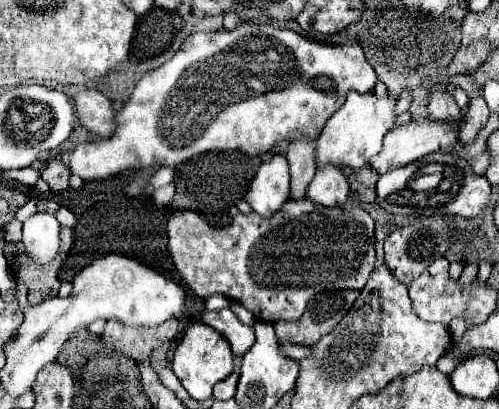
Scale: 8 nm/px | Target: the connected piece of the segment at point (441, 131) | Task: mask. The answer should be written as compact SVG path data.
M414 120L410 122L408 126L400 126L400 128L394 128L390 130L386 136L384 136L384 144L382 144L382 150L370 158L370 168L376 170L378 174L386 174L388 170L394 170L394 168L400 168L400 166L406 166L426 154L432 154L432 152L452 152L452 146L458 142L458 126L450 126L450 124L440 124L440 122L432 122L432 120Z

